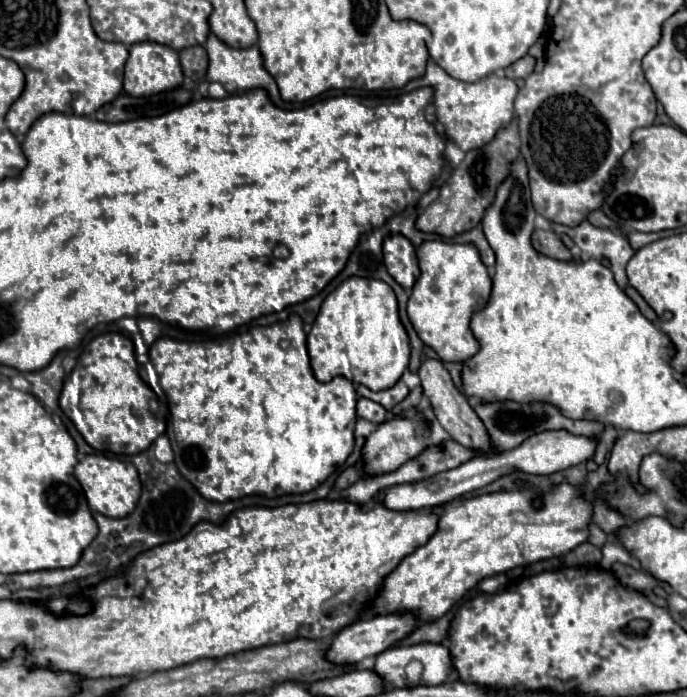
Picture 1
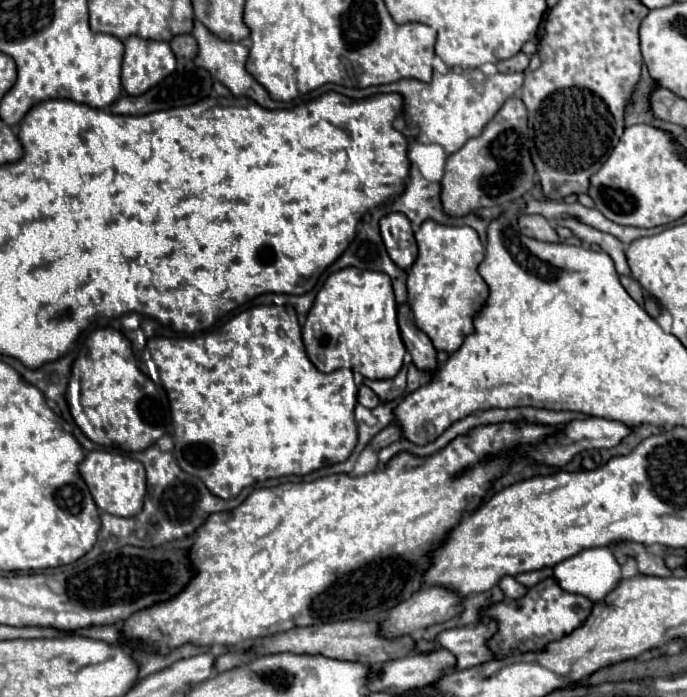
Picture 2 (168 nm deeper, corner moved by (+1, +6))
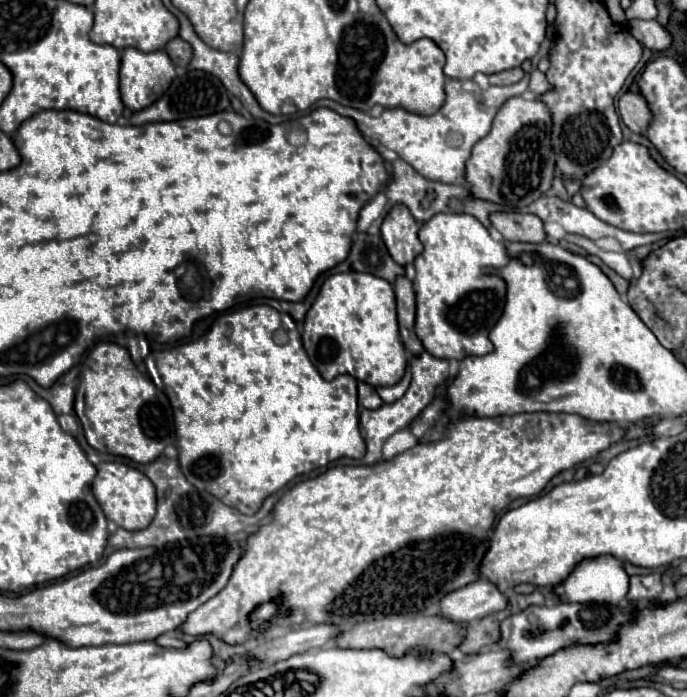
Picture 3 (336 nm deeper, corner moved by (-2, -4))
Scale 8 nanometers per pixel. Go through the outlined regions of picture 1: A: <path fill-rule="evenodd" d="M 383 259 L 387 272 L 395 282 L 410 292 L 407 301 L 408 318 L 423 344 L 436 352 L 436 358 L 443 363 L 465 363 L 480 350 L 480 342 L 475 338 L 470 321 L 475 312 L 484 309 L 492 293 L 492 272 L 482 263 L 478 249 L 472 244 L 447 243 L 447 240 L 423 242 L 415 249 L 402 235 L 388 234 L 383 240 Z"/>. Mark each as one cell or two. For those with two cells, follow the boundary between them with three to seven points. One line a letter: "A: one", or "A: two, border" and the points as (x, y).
A: two, border (417, 249), (416, 260), (420, 272), (410, 291)

